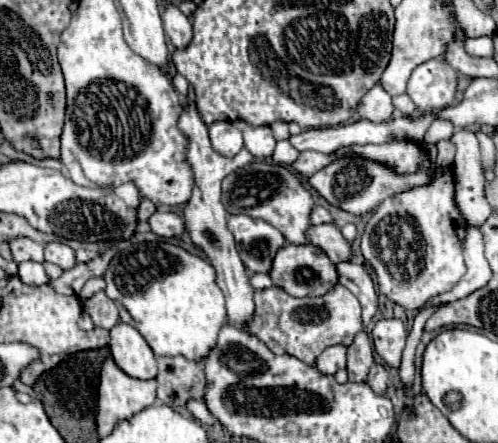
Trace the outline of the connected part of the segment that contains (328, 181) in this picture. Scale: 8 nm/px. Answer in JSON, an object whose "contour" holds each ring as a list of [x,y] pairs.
{"contour":[[[423,144],[422,152],[425,160],[421,164],[421,169],[413,174],[400,175],[396,173],[392,167],[386,167],[384,163],[366,159],[362,155],[350,153],[350,155],[342,155],[338,159],[334,159],[330,165],[326,165],[324,169],[316,171],[310,179],[308,185],[312,189],[316,189],[330,205],[354,213],[354,215],[364,215],[374,211],[380,201],[384,201],[386,197],[392,197],[404,189],[425,185],[430,181],[430,176],[435,170],[435,161],[437,157],[437,148],[432,144]]]}

